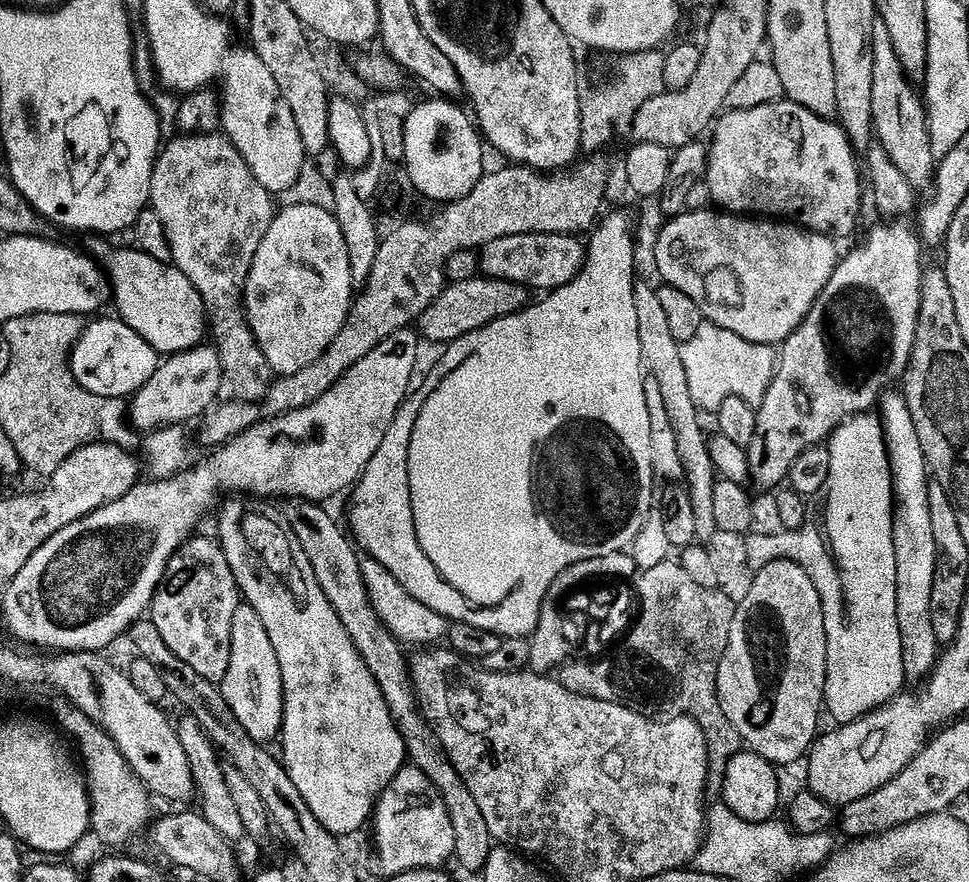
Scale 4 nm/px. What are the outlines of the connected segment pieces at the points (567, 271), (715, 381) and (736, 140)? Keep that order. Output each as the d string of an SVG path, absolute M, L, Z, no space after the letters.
M522 234L494 240L478 256L479 271L491 280L510 281L529 290L553 292L568 285L584 267L586 248L575 236Z
M704 322L692 340L680 347L690 396L701 411L715 412L728 396L740 397L758 408L775 372L777 351L771 345L750 343L732 331Z
M781 98L775 104L766 106L754 106L753 108L733 108L725 111L725 116L716 124L716 133L712 136L710 147L707 149L706 177L708 176L708 192L712 195L712 200L717 209L728 214L747 216L749 218L794 218L799 227L808 229L809 232L817 232L823 236L841 238L848 236L856 228L856 222L860 218L860 199L865 199L866 192L860 189L860 176L862 180L862 168L856 165L857 155L854 153L852 144L848 141L848 136L839 123L831 119L815 116L814 113L806 110L802 106L793 104L787 98Z

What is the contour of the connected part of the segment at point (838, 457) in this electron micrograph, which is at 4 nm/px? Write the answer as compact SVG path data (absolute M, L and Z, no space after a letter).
M876 414L851 416L843 424L836 427L836 431L828 437L826 447L829 452L829 477L825 484L828 487L828 528L823 532L826 548L836 548L836 560L840 560L840 568L836 568L836 576L820 576L820 589L818 594L822 598L822 614L826 622L826 638L828 639L828 673L826 674L826 690L824 691L824 708L836 719L837 725L849 724L862 719L869 712L874 712L884 704L890 703L895 696L905 691L906 677L904 674L904 659L902 658L902 636L898 630L898 590L896 582L898 574L896 559L894 558L894 518L892 510L892 471L888 461L888 451L884 442L884 428L880 425L880 417Z

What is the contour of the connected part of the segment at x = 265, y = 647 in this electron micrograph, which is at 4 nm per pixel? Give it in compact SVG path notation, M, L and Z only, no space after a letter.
M247 602L240 603L238 610L234 610L230 670L226 670L222 691L230 710L234 710L234 718L238 718L242 730L246 730L250 738L268 742L266 740L272 740L275 736L277 739L281 735L284 726L284 687L278 654L274 654L270 634L266 634L266 626L262 626L262 618L258 618Z

